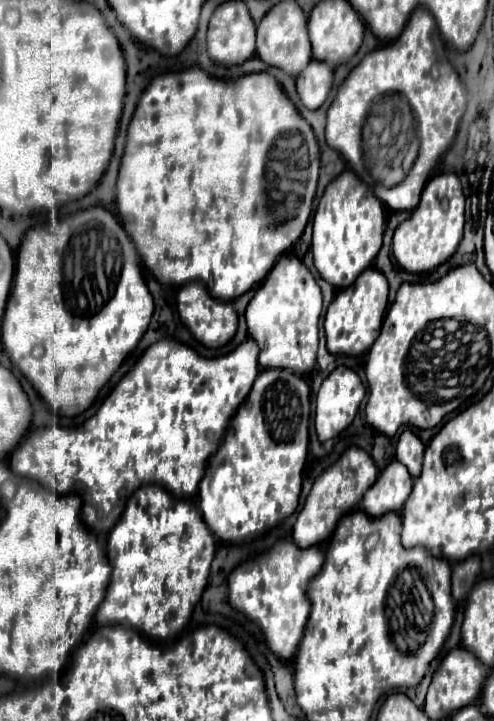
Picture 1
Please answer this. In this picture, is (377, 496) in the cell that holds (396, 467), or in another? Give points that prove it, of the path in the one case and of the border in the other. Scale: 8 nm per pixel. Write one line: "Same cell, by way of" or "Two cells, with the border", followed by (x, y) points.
Same cell, by way of (381, 493)

